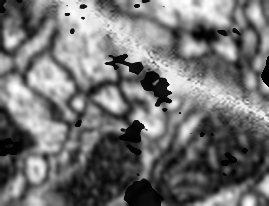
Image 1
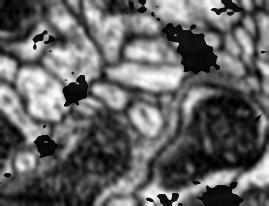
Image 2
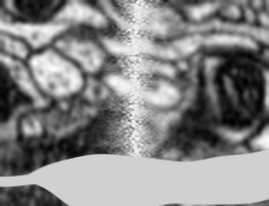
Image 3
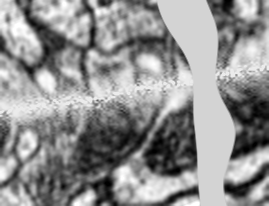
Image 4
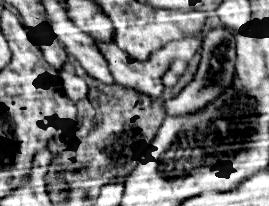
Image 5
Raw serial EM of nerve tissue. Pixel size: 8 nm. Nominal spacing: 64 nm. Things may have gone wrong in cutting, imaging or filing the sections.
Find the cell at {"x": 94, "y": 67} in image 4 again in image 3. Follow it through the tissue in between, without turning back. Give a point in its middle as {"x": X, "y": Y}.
{"x": 158, "y": 91}

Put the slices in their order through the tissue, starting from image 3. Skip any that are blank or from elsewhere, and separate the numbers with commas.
3, 2, 1, 4, 5

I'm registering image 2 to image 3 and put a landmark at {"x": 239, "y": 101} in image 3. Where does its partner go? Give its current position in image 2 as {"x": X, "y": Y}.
{"x": 234, "y": 144}

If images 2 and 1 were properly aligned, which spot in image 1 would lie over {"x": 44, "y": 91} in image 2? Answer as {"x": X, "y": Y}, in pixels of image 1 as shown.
{"x": 57, "y": 96}

